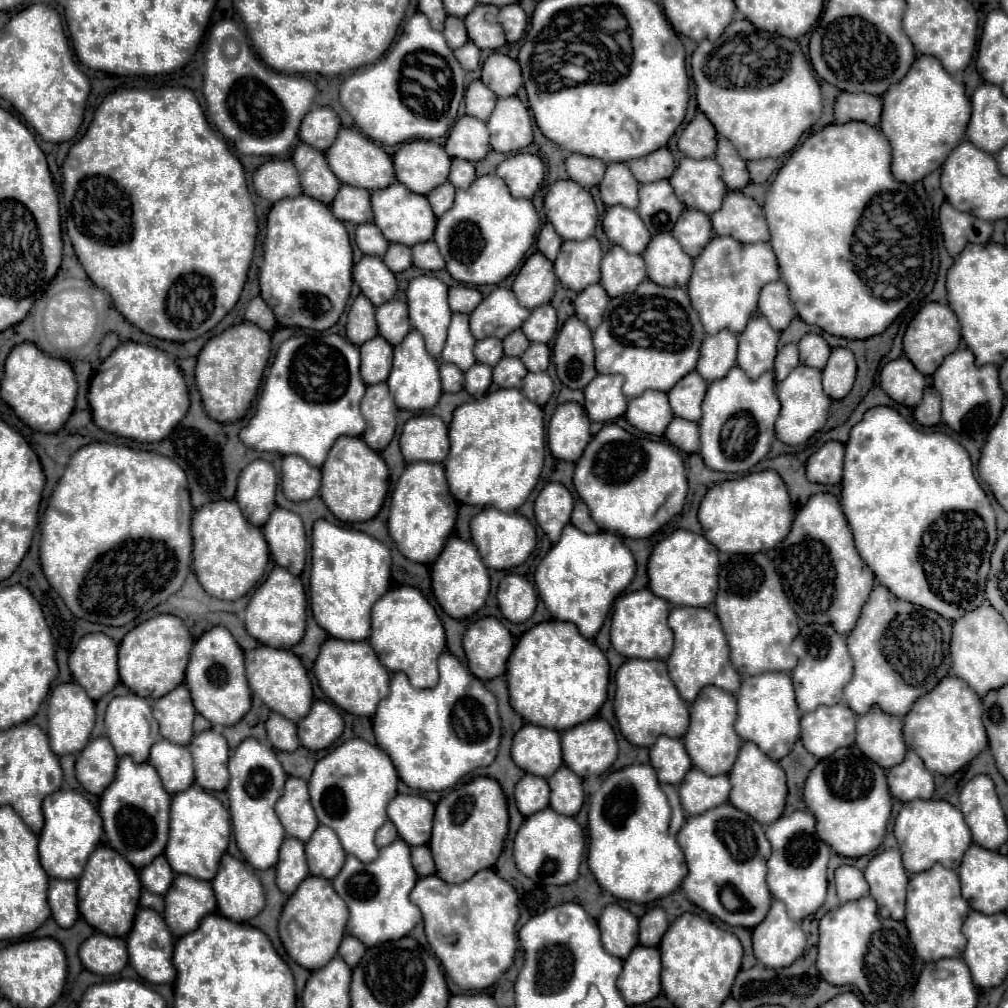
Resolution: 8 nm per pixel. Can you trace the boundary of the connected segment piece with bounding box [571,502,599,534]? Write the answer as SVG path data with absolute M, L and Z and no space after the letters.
M577 502L577 504L575 504L571 524L575 524L579 530L583 530L583 532L587 532L587 534L593 534L593 532L597 532L597 530L599 530L599 528L597 528L597 524L593 522L591 514L589 514L587 504L583 504L583 502Z

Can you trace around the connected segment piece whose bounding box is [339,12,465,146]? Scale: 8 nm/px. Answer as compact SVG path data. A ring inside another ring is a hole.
M415 12L401 30L401 38L397 38L397 42L393 44L393 48L385 54L385 58L381 58L379 62L351 74L343 84L341 84L341 104L345 106L345 110L353 116L353 120L357 122L357 126L361 128L363 134L367 134L369 138L373 138L375 142L381 142L383 146L395 146L395 144L403 144L407 140L413 138L421 138L421 140L437 140L443 138L451 124L457 118L457 110L463 102L463 92L465 92L465 84L463 84L463 68L459 66L459 62L453 56L453 50L447 46L445 36L437 30L433 30L429 26L429 20L425 18L425 14ZM417 50L427 50L433 54L439 54L447 60L447 64L453 70L453 84L445 86L443 94L441 92L433 92L433 90L425 90L421 92L421 96L417 94L417 98L413 98L413 102L407 102L399 90L399 78L401 78L401 64L403 58L409 52L417 52Z

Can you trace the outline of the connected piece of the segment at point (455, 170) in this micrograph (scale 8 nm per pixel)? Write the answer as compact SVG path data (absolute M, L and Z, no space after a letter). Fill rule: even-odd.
M455 158L453 164L451 164L451 174L449 174L449 182L455 186L455 188L467 188L473 180L475 180L475 166L473 162L465 162L465 160L459 160Z

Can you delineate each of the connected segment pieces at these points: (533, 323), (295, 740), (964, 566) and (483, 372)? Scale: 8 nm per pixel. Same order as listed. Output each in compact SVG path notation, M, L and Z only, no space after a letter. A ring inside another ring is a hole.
M551 304L539 306L531 312L529 320L521 326L531 342L549 342L557 332L557 312Z
M271 714L267 724L267 736L271 740L271 744L277 748L277 750L283 750L283 752L293 752L297 746L299 746L299 736L297 736L297 724L287 720L285 716L281 714Z
M889 406L871 408L865 412L863 420L853 426L851 438L845 444L845 470L843 470L841 488L843 488L841 506L845 510L845 518L847 518L849 526L853 530L855 546L857 546L861 558L865 558L865 564L875 572L875 578L883 586L889 586L889 590L893 590L893 594L897 594L897 598L901 598L905 602L913 602L927 610L933 610L947 620L957 620L963 614L981 606L981 602L985 598L983 594L985 594L985 582L987 582L987 574L989 574L989 558L991 558L991 552L993 552L993 546L997 540L997 520L995 520L995 512L991 508L991 502L989 502L985 490L979 486L979 482L973 474L973 462L971 462L967 450L959 442L955 442L951 436L947 436L943 432L917 430L897 410L893 410Z
M475 364L465 372L465 390L471 396L483 396L491 386L491 368L485 364Z

